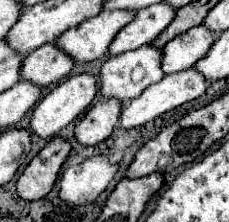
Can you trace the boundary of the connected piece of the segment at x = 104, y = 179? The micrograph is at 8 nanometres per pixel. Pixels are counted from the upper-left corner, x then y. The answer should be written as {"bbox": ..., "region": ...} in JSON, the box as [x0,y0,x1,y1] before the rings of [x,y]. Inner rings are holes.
{"bbox":[59,156,119,204],"region":[[[91,156],[81,164],[69,166],[63,172],[63,178],[59,182],[59,196],[69,204],[89,204],[109,186],[117,170],[119,164],[111,162],[109,156]]]}

